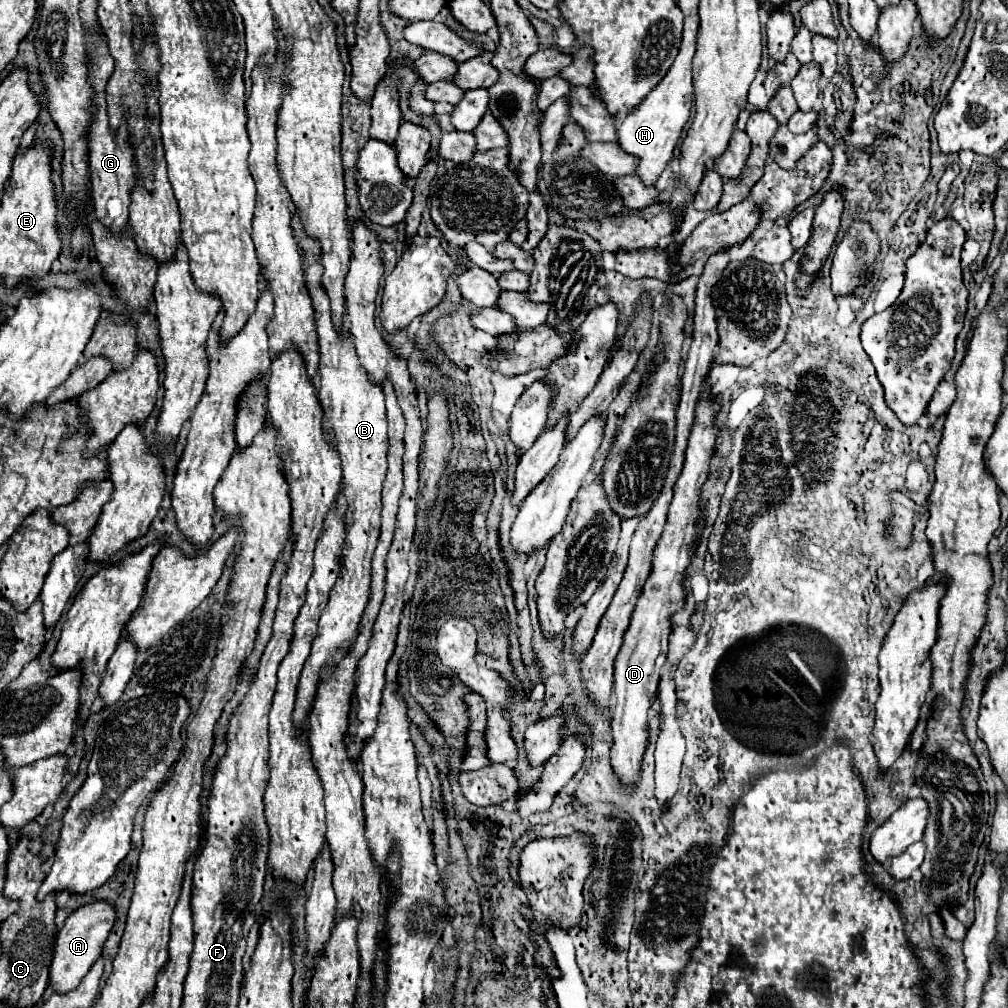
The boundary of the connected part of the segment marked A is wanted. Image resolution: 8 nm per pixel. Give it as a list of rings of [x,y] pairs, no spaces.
[[[104,901],[84,905],[66,919],[66,923],[60,929],[58,939],[56,939],[54,959],[52,959],[50,977],[48,977],[48,985],[52,987],[54,993],[64,995],[64,993],[70,993],[72,989],[76,989],[80,985],[80,981],[84,979],[88,969],[100,957],[104,941],[106,941],[106,937],[108,937],[112,925],[114,925],[114,919],[116,919],[114,909]]]

